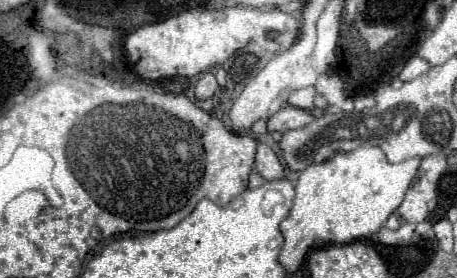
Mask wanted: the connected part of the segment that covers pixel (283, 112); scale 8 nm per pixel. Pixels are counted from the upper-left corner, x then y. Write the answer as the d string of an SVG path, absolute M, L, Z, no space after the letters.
M283 106L277 114L267 120L267 132L287 132L293 128L303 128L309 124L313 116L307 110L299 110L295 106Z

